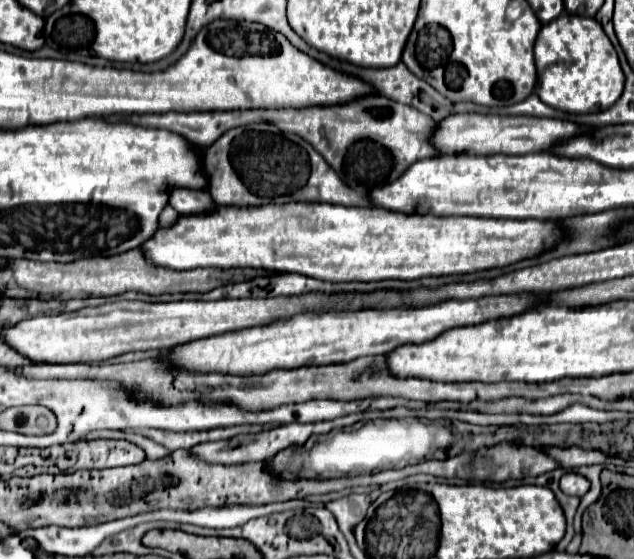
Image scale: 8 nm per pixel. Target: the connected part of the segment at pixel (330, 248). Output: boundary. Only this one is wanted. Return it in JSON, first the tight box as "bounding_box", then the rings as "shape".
{"bounding_box":[142,203,562,281],"shape":[[[284,203],[266,207],[214,207],[204,213],[180,215],[170,227],[158,231],[142,243],[142,253],[156,267],[176,271],[198,267],[254,267],[280,273],[300,273],[322,281],[382,281],[382,279],[422,279],[430,275],[474,273],[492,267],[506,267],[518,259],[534,257],[550,249],[562,237],[554,221],[538,219],[482,219],[482,217],[438,217],[408,215],[380,207],[346,207],[332,203]]]}

